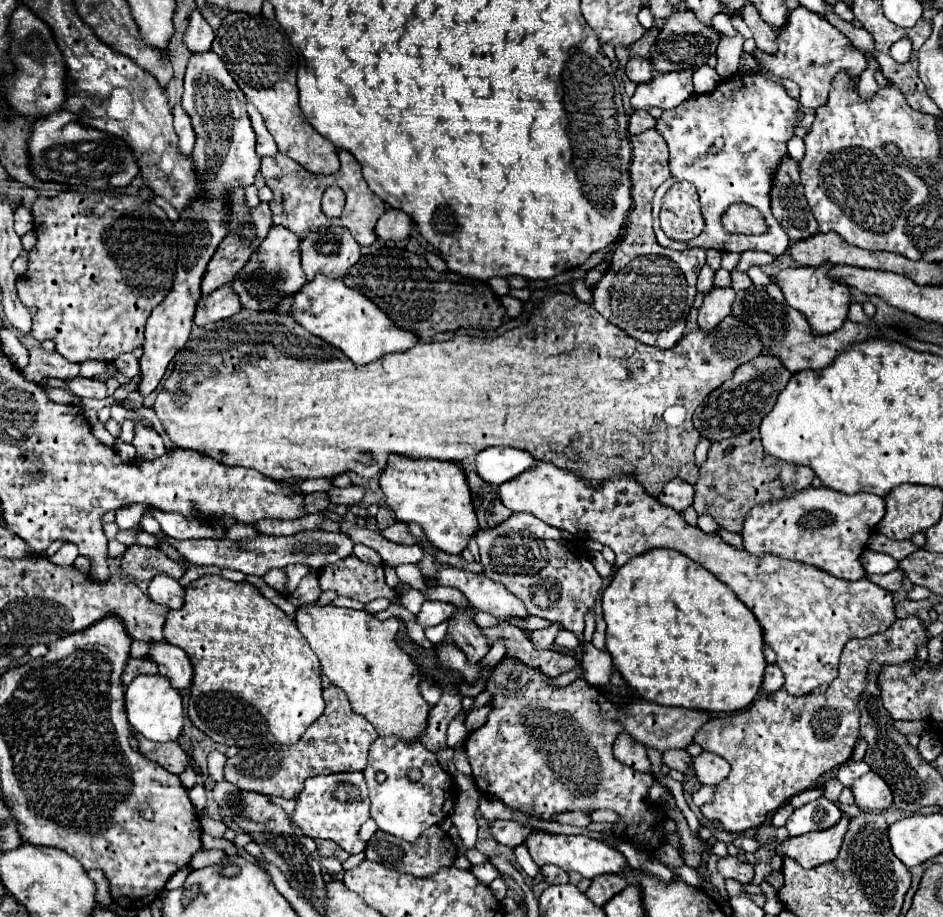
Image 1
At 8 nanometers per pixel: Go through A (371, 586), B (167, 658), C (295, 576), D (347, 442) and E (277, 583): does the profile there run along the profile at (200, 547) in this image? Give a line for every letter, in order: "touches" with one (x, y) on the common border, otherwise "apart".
A: touches (336, 561)
B: apart
C: touches (295, 563)
D: apart
E: touches (271, 568)

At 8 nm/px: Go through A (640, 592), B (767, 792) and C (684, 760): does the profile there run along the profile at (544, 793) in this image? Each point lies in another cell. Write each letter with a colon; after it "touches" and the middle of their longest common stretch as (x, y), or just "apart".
A: touches (674, 705)
B: touches (702, 727)
C: touches (674, 748)

